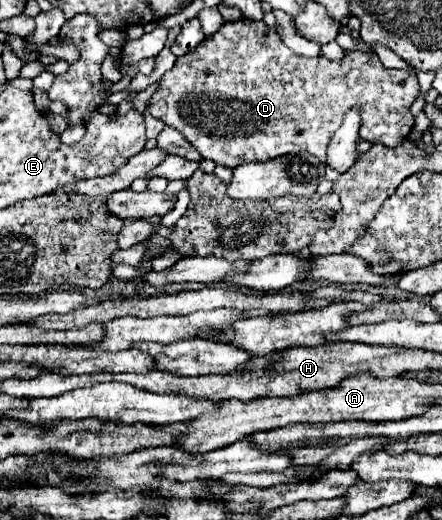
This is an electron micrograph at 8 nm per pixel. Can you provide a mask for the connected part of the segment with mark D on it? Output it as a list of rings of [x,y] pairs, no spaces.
[[[232,21],[224,23],[212,37],[206,37],[198,49],[176,59],[176,65],[162,77],[160,91],[152,95],[148,105],[152,117],[166,125],[174,125],[174,129],[178,129],[204,159],[236,169],[242,163],[266,161],[296,151],[308,151],[324,163],[328,143],[342,123],[342,113],[354,105],[358,105],[362,115],[362,139],[396,147],[408,137],[414,125],[410,105],[418,93],[420,87],[414,75],[386,69],[376,53],[346,51],[342,61],[304,57],[288,51],[276,31],[264,21]]]

